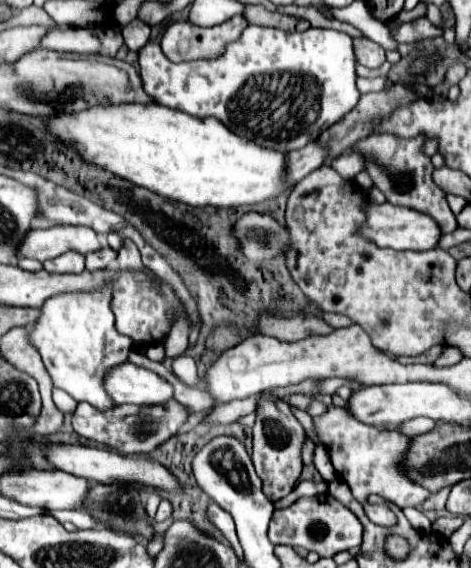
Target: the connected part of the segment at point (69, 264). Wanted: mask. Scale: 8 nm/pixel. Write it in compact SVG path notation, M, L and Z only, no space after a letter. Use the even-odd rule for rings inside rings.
M68 251L66 255L46 261L44 269L50 273L82 273L84 271L84 255L78 255L76 251Z

